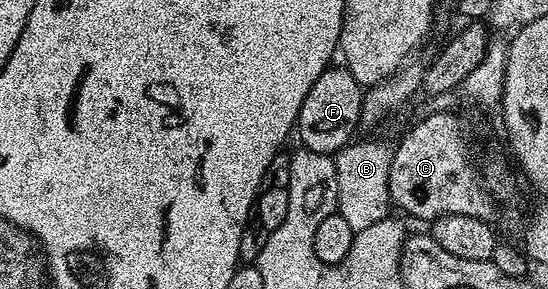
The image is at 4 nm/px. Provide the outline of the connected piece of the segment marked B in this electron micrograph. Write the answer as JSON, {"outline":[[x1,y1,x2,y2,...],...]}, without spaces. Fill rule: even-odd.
{"outline":[[398,137,359,141,347,143,333,156,337,168,336,211,348,221,349,228,353,228,355,233,390,217,393,203,389,192,389,169,396,155]]}

